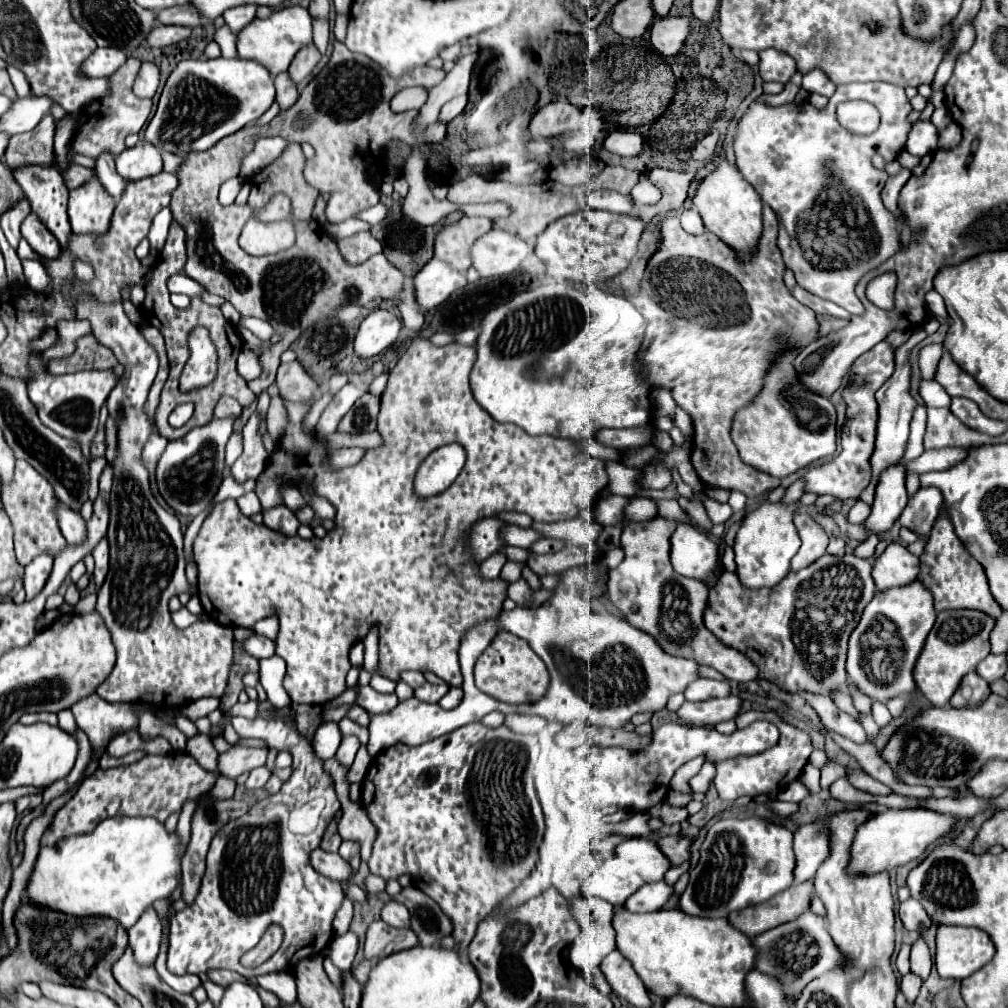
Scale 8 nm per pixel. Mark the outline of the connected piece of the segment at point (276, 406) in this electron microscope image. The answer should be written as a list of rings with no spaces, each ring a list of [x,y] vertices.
[[[279,394],[271,398],[271,406],[267,412],[267,426],[269,426],[269,434],[273,436],[273,440],[279,442],[285,432],[285,426],[287,426],[287,410],[285,410]]]

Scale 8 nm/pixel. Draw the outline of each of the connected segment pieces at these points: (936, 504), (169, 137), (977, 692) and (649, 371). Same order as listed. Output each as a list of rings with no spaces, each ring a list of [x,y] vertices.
[[[921,486],[907,502],[899,522],[919,536],[929,536],[943,506],[943,496],[933,486]]]
[[[241,58],[181,60],[171,72],[145,140],[173,154],[207,150],[223,136],[253,124],[275,100],[273,78],[259,62]]]
[[[969,672],[969,676],[965,676],[965,680],[961,680],[961,688],[957,688],[953,700],[949,700],[949,704],[953,708],[971,708],[981,704],[987,696],[989,696],[989,684],[977,676],[977,672]]]
[[[765,204],[763,234],[757,240],[753,256],[743,260],[715,234],[705,232],[701,236],[693,236],[681,228],[677,214],[669,214],[659,224],[661,242],[655,254],[649,258],[639,294],[633,298],[633,304],[639,308],[639,312],[651,318],[651,338],[649,344],[641,348],[637,364],[645,374],[643,380],[647,386],[671,390],[677,406],[689,412],[695,430],[691,464],[699,480],[713,488],[743,492],[747,498],[757,498],[777,488],[781,480],[747,466],[739,458],[739,452],[729,436],[733,414],[757,396],[771,360],[781,348],[805,348],[819,336],[815,314],[807,306],[799,304],[783,286],[785,264],[777,248],[777,226],[779,222],[775,212]]]

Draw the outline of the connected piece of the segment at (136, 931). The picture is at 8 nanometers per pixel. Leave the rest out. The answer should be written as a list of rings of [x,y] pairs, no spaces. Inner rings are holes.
[[[147,908],[143,916],[137,920],[133,928],[127,930],[129,934],[129,944],[133,946],[135,960],[139,964],[153,964],[159,952],[159,942],[161,942],[161,920],[153,908]]]

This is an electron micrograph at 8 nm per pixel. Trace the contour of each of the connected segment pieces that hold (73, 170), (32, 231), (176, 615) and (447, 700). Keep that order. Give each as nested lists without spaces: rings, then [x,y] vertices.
[[[69,164],[69,168],[63,172],[63,180],[65,180],[65,186],[69,190],[85,184],[91,176],[93,176],[93,170],[89,170],[85,166],[79,166],[79,164]]]
[[[33,212],[21,222],[21,234],[29,242],[29,246],[37,250],[37,254],[51,260],[59,256],[61,246],[57,244],[57,238],[49,232],[49,228],[45,228],[45,224],[41,224],[41,220],[37,220],[37,216],[33,216]]]
[[[183,606],[183,608],[179,608],[177,612],[171,612],[171,620],[173,620],[173,624],[175,624],[177,628],[187,628],[187,626],[191,626],[193,622],[197,622],[199,618],[193,616],[193,614]]]
[[[451,688],[451,690],[443,696],[443,708],[445,708],[445,710],[455,708],[455,706],[461,702],[461,698],[463,698],[463,690],[461,690],[461,688]]]

